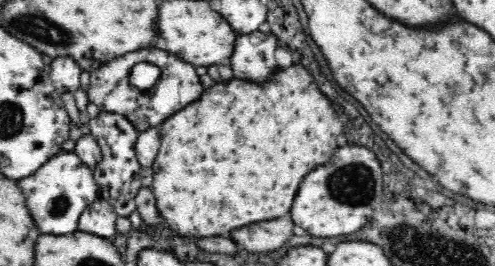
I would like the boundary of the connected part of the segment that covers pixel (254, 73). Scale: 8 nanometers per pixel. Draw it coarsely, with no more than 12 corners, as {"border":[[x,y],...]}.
{"border":[[238,35],[234,76],[267,84],[281,66],[275,35]]}

